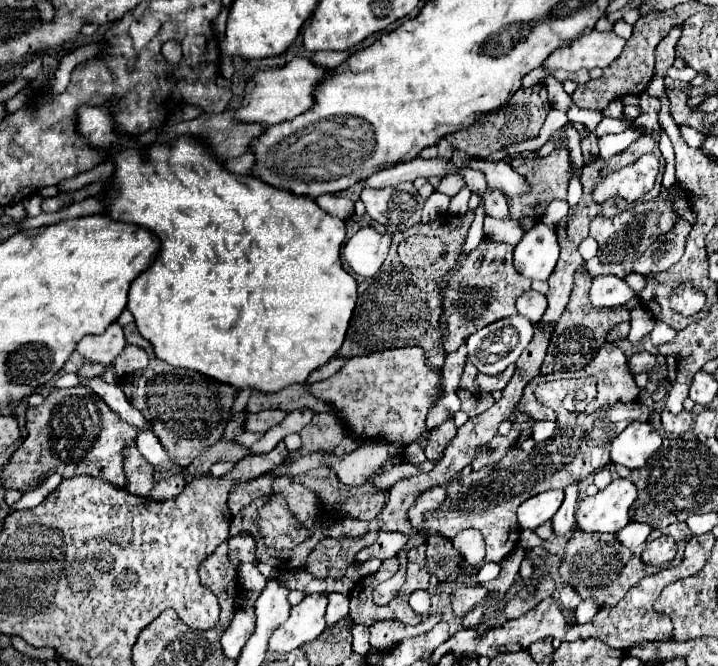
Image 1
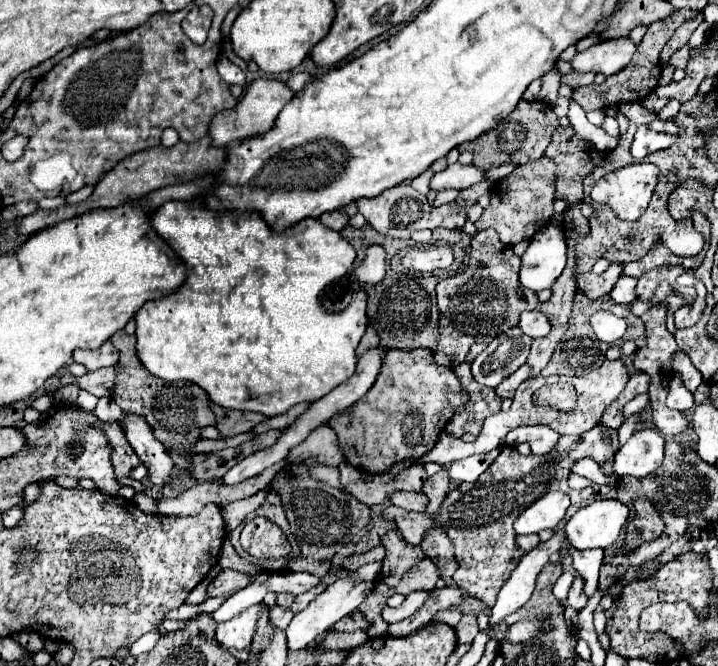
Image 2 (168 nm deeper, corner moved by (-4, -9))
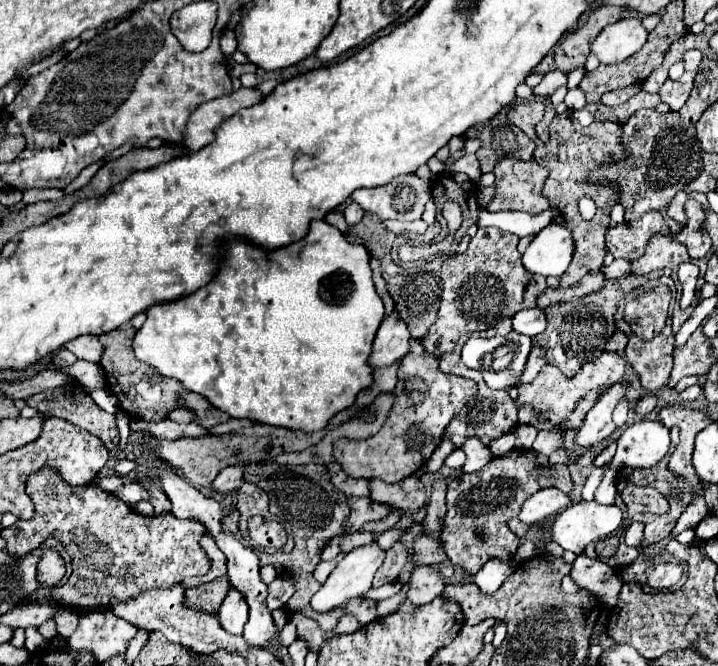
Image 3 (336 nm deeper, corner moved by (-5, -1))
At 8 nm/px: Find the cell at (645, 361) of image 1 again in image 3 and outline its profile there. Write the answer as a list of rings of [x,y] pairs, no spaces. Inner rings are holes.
[[[615,384],[611,386],[611,390],[607,390],[607,394],[603,394],[599,398],[599,402],[591,408],[591,412],[587,414],[583,426],[579,428],[579,432],[573,438],[573,444],[577,448],[591,448],[593,444],[609,438],[615,430],[615,424],[611,420],[613,408],[617,406],[619,400],[623,400],[627,386],[625,384]]]

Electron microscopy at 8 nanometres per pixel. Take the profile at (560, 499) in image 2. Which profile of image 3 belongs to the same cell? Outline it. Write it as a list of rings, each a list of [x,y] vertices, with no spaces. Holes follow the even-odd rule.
[[[543,488],[525,500],[519,520],[525,524],[537,524],[563,512],[571,504],[571,498],[557,488]]]

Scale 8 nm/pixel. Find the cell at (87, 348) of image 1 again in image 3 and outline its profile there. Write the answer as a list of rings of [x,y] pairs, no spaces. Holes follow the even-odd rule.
[[[79,336],[79,338],[73,338],[71,342],[65,344],[67,350],[71,350],[77,358],[81,360],[89,360],[89,362],[99,362],[101,354],[103,354],[103,344],[99,342],[97,336]]]

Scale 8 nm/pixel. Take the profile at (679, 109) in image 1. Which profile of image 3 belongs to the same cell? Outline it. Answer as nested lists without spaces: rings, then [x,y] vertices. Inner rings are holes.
[[[639,92],[637,96],[631,98],[631,114],[635,114],[641,108],[655,108],[659,104],[659,94],[649,94],[649,92]]]

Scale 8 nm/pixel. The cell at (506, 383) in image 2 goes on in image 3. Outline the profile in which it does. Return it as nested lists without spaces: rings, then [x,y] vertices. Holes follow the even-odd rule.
[[[533,346],[531,348],[531,354],[529,354],[529,360],[527,360],[527,366],[525,366],[525,372],[521,376],[521,384],[523,382],[533,382],[533,378],[539,374],[539,370],[547,364],[547,356],[545,356],[545,348],[541,346]]]

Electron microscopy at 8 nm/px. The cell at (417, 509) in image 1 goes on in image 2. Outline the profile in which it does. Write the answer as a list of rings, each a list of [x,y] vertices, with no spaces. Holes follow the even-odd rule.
[[[394,492],[390,496],[390,502],[408,512],[424,512],[428,506],[426,494],[422,494],[422,492]]]

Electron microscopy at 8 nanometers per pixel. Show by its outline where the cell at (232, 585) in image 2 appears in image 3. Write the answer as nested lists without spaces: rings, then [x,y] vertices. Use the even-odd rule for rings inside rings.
[[[223,576],[223,578],[213,580],[211,584],[201,584],[197,588],[187,588],[185,590],[187,606],[191,606],[193,610],[203,610],[207,614],[217,614],[223,598],[227,596],[229,586],[231,586],[229,578]]]

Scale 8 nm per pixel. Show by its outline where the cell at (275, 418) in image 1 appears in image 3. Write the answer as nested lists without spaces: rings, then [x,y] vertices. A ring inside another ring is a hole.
[[[133,420],[131,422],[131,432],[149,432],[155,438],[167,438],[167,440],[177,440],[185,436],[207,436],[205,428],[191,422],[191,424],[179,424],[173,420],[161,420],[161,422],[143,422],[143,420]]]

